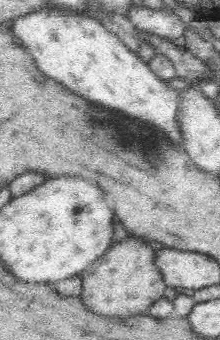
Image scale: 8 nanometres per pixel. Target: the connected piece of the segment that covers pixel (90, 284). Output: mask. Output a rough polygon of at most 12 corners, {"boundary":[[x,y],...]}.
{"boundary":[[113,242],[84,272],[80,299],[131,320],[164,297],[156,250]]}

